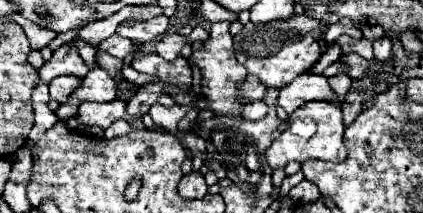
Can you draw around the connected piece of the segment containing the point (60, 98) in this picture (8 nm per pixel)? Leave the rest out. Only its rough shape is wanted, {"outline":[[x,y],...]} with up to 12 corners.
{"outline":[[58,76],[50,98],[62,104],[78,84],[74,76]]}

